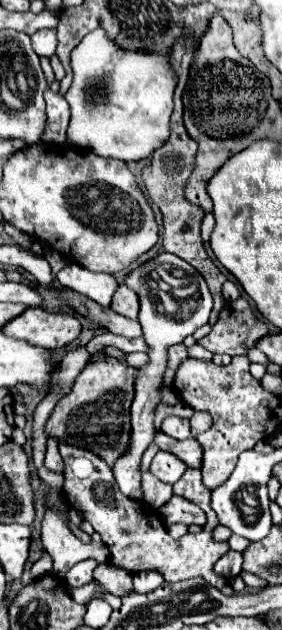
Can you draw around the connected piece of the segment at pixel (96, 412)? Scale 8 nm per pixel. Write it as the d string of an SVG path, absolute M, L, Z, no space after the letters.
M104 353L84 367L76 377L72 391L58 401L48 423L48 437L56 437L60 443L68 443L102 457L110 467L130 447L130 405L134 399L134 367L128 367L120 359L112 359Z

